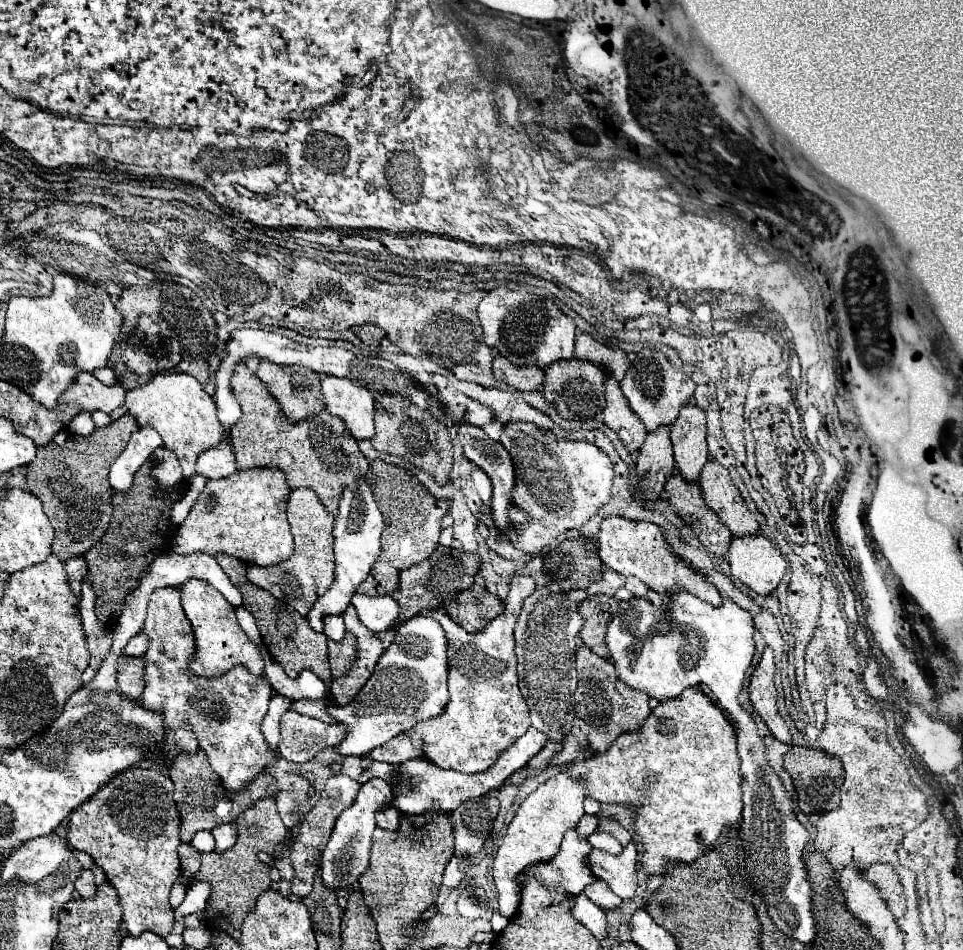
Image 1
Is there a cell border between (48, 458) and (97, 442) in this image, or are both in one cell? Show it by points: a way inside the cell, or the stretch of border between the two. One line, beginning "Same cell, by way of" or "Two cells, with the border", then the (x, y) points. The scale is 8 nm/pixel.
Same cell, by way of (61, 456), (93, 458)

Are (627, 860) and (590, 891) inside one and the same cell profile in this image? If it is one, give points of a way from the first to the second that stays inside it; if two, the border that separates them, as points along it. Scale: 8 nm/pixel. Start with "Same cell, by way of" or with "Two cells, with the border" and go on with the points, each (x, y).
Two cells, with the border (596, 879), (604, 880), (608, 884), (608, 887), (611, 887), (611, 890), (618, 896), (620, 902)

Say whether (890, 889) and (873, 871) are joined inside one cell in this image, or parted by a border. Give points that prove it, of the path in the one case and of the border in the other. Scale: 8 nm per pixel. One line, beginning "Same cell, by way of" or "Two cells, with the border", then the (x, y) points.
Same cell, by way of (883, 880)

